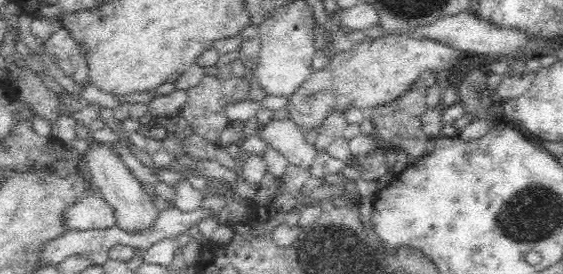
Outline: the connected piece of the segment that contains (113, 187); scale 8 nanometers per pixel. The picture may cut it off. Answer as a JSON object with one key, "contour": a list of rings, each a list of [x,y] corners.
{"contour":[[[94,144],[90,146],[85,157],[86,174],[91,175],[101,199],[114,212],[115,227],[128,233],[144,233],[154,228],[159,210],[144,193],[144,185],[129,171],[118,153],[110,145]]]}

